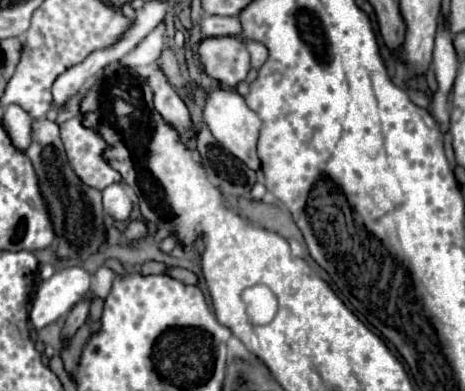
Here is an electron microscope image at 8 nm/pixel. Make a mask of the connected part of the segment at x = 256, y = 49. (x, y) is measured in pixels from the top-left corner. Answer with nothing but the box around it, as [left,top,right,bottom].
[245,41,269,69]

